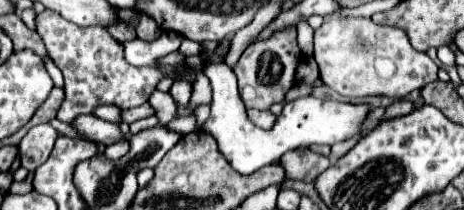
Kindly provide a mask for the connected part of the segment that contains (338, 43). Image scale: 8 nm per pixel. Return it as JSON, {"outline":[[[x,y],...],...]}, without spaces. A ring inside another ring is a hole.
{"outline":[[[326,17],[322,27],[314,33],[314,59],[320,67],[322,81],[344,97],[390,97],[396,101],[404,99],[414,89],[422,89],[424,85],[438,81],[438,65],[426,53],[418,53],[402,29],[374,25],[372,19],[364,17]]]}

